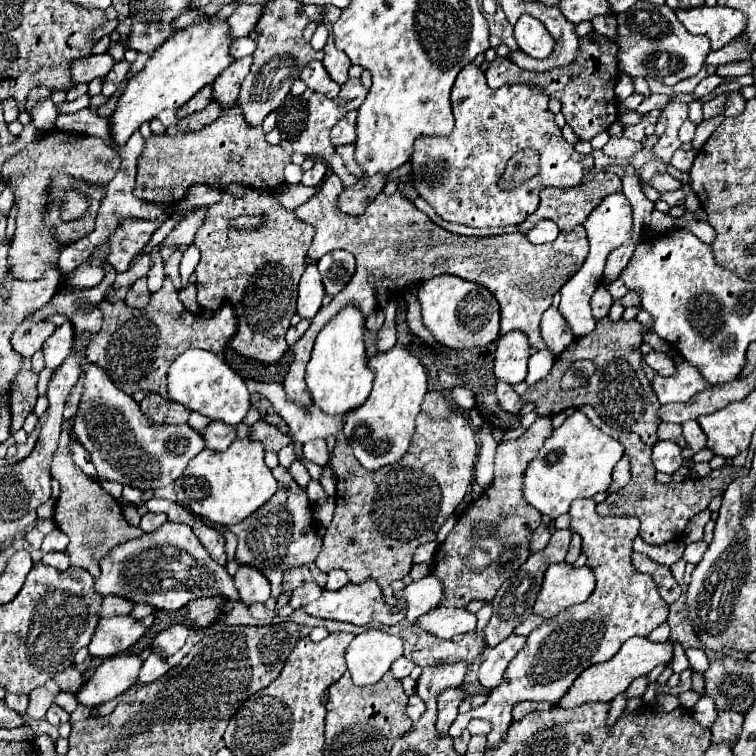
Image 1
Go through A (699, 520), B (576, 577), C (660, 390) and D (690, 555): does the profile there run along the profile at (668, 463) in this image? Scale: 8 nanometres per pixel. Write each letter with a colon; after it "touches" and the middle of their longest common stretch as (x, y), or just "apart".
A: apart
B: apart
C: apart
D: apart

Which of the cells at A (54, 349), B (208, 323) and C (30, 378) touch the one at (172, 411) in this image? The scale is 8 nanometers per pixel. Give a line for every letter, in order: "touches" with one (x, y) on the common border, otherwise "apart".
A: apart
B: touches (160, 395)
C: apart

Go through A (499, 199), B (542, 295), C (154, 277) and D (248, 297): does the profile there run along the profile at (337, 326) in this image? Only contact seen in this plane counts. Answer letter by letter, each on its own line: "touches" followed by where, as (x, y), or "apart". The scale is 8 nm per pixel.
A: apart
B: touches (315, 340)
C: apart
D: apart

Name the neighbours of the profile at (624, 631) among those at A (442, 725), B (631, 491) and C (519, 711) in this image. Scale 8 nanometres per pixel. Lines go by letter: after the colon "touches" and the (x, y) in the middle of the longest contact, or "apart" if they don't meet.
A: touches (451, 723)
B: touches (619, 516)
C: touches (528, 700)

